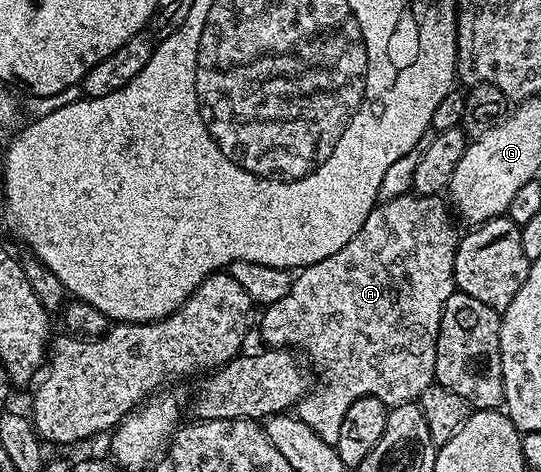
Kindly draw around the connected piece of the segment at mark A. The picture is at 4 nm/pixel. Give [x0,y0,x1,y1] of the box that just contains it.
[260,192,459,447]

